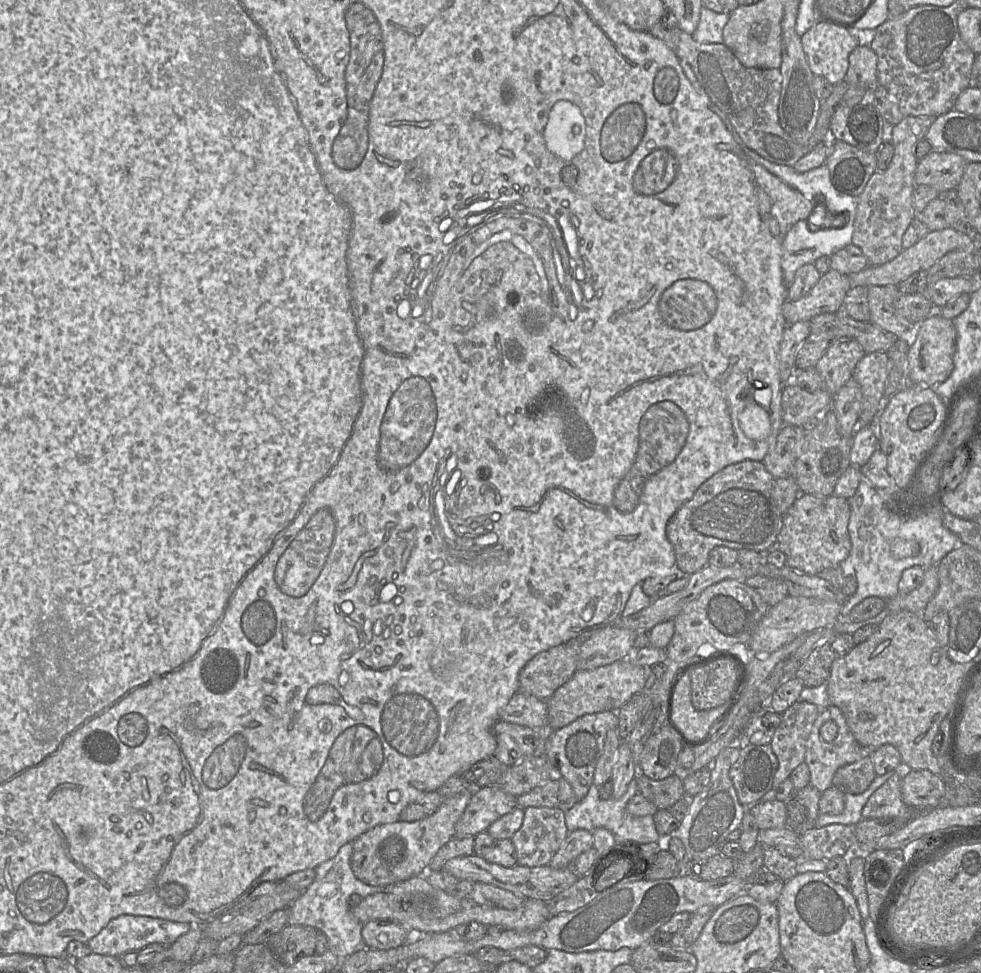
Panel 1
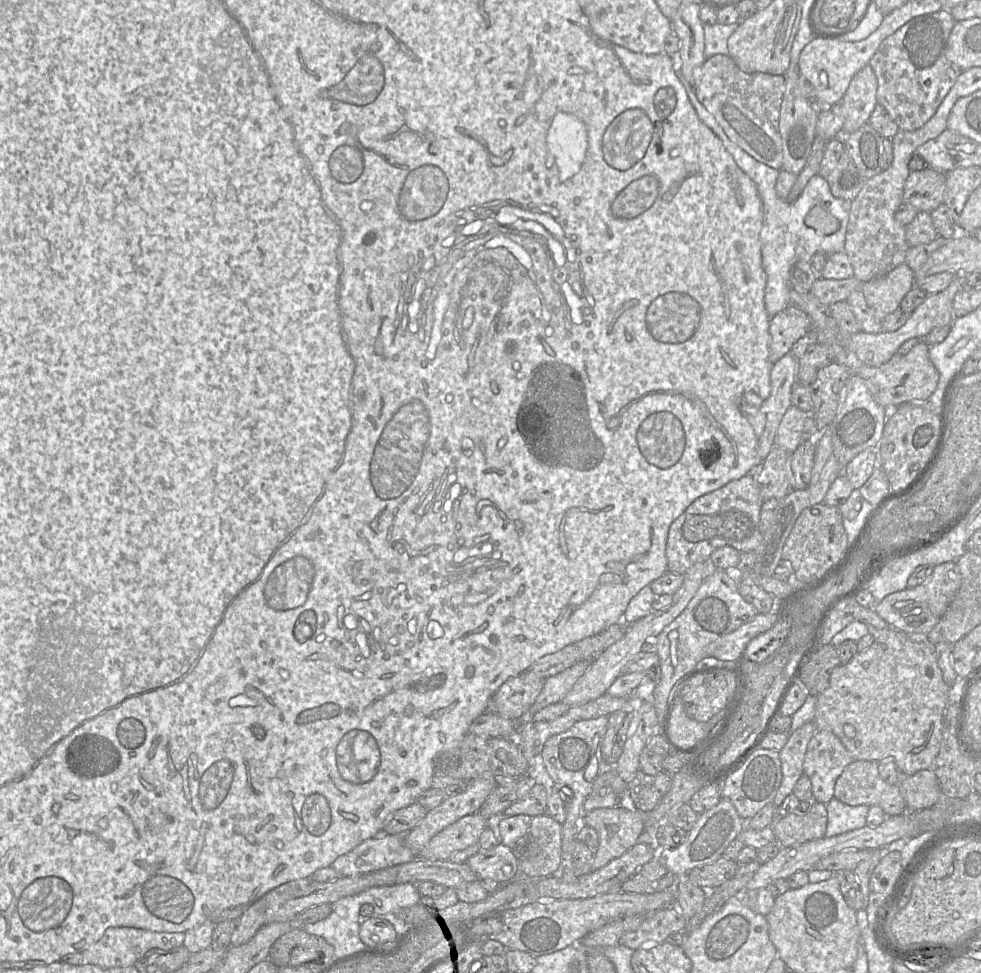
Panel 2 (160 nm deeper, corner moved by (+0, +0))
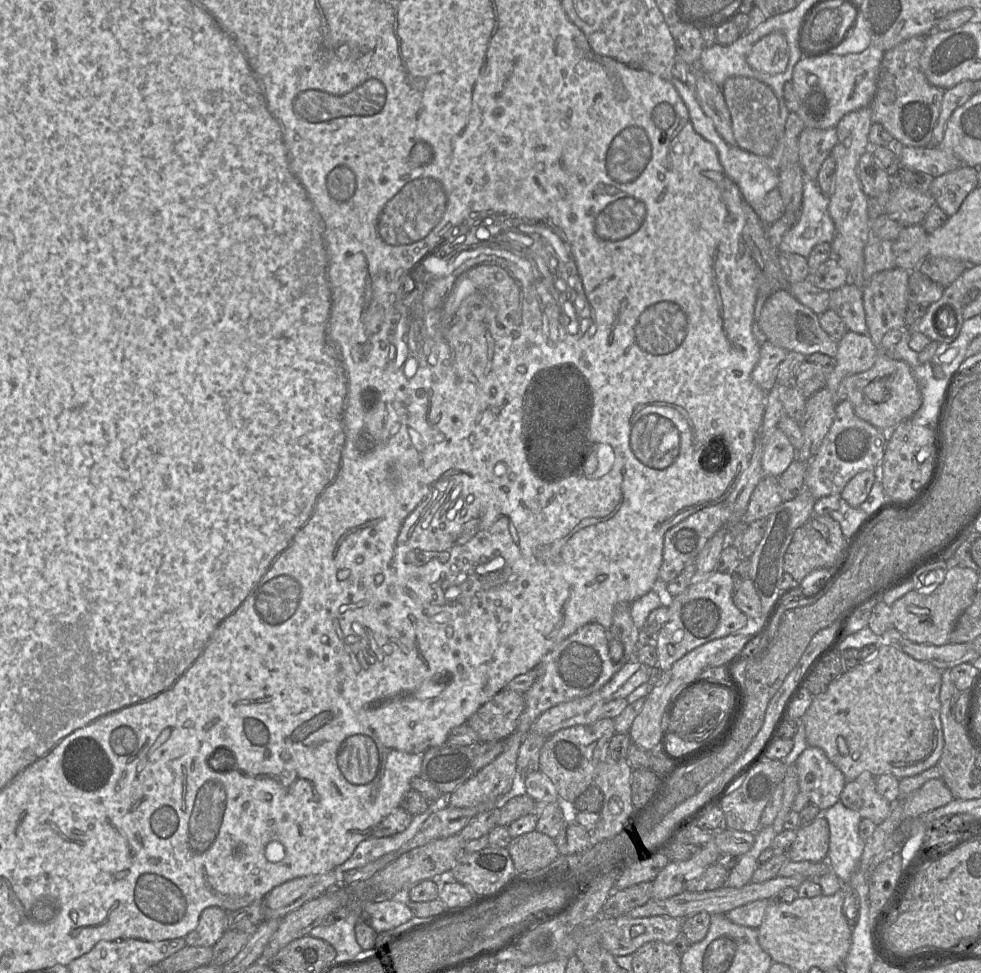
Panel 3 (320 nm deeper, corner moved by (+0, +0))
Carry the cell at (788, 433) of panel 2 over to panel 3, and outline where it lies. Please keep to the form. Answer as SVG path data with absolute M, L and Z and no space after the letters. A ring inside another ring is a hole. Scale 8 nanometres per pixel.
M779 429L771 430L762 457L763 476L779 477L796 459L797 451Z

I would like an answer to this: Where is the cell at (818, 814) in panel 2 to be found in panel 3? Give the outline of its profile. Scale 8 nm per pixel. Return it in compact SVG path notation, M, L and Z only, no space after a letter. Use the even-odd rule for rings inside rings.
M822 813L810 824L802 825L796 830L796 839L788 852L789 858L793 862L827 861L829 841L829 826Z

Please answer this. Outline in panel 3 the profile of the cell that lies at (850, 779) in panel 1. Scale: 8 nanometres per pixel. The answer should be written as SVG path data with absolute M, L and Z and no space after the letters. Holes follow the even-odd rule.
M862 772L855 780L847 782L839 801L876 825L881 824L892 809L892 805L877 792L876 777L869 772Z

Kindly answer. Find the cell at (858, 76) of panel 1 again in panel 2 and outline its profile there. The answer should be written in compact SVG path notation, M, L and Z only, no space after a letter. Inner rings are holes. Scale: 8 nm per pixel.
M870 64L853 77L841 100L845 118L841 138L868 122L877 104L877 87L877 78Z

